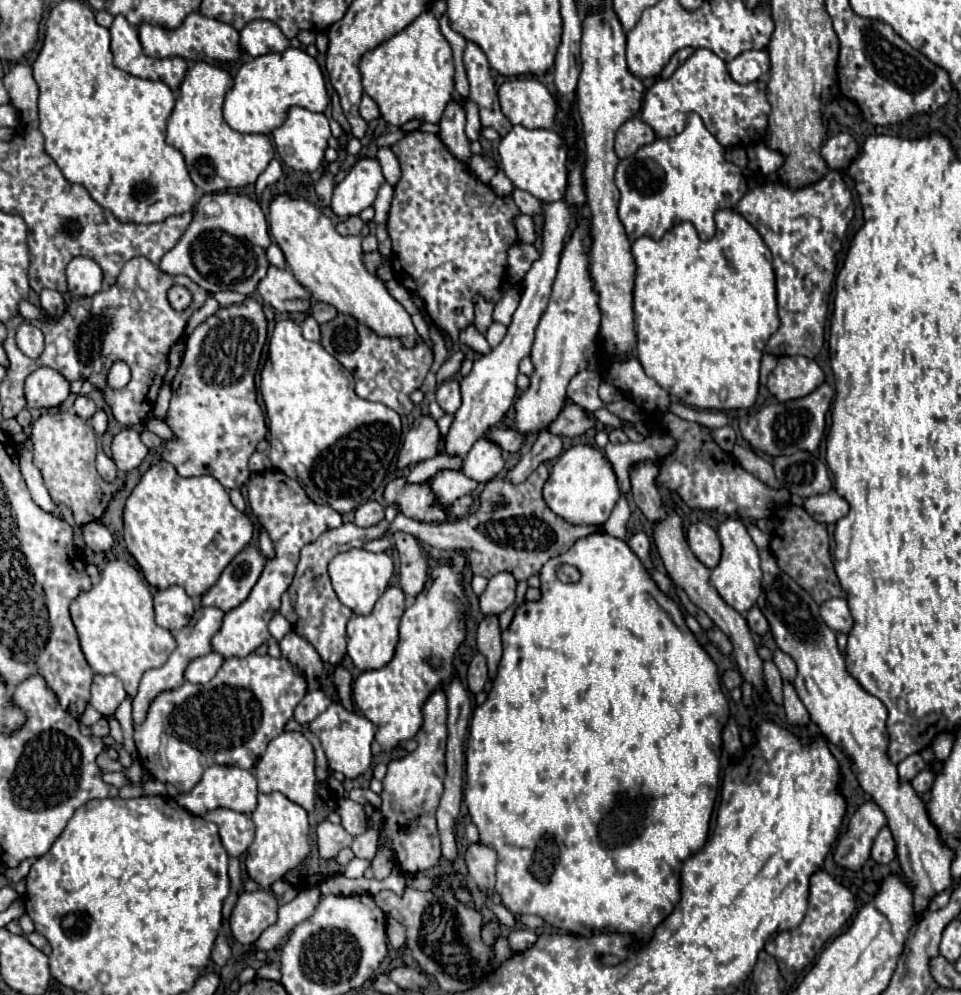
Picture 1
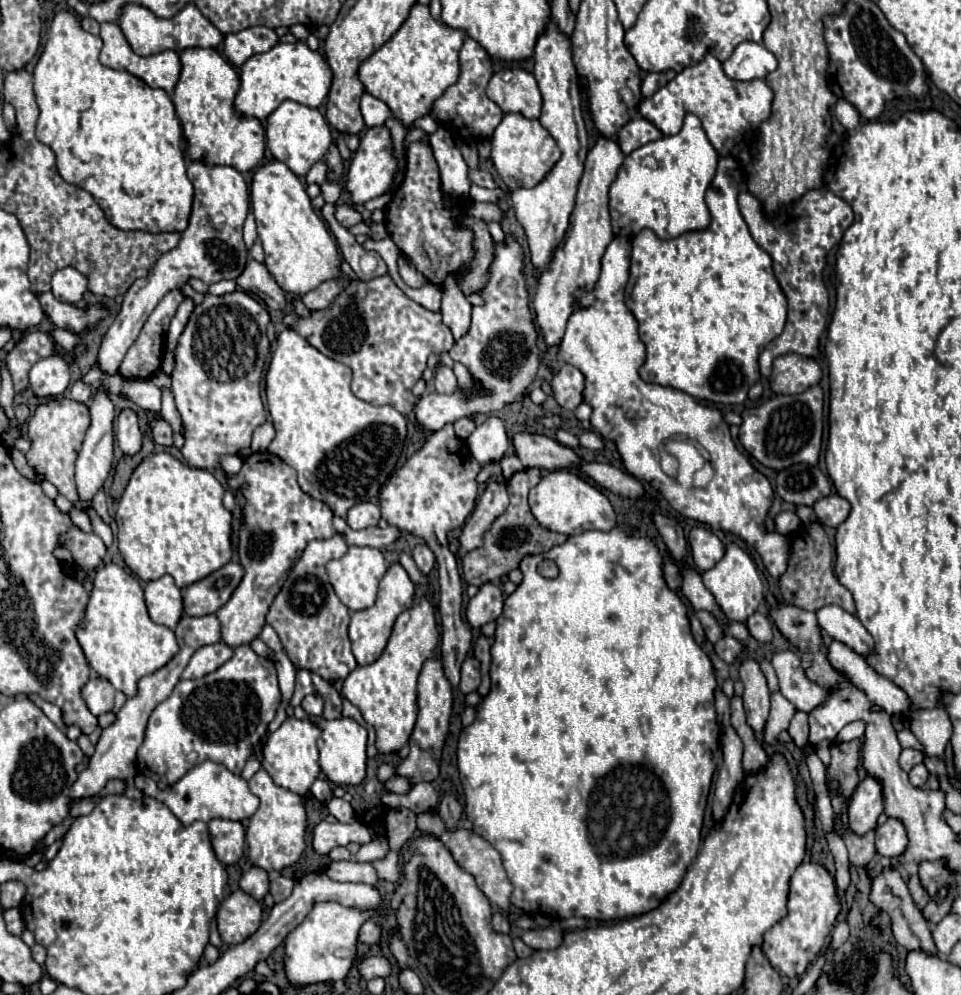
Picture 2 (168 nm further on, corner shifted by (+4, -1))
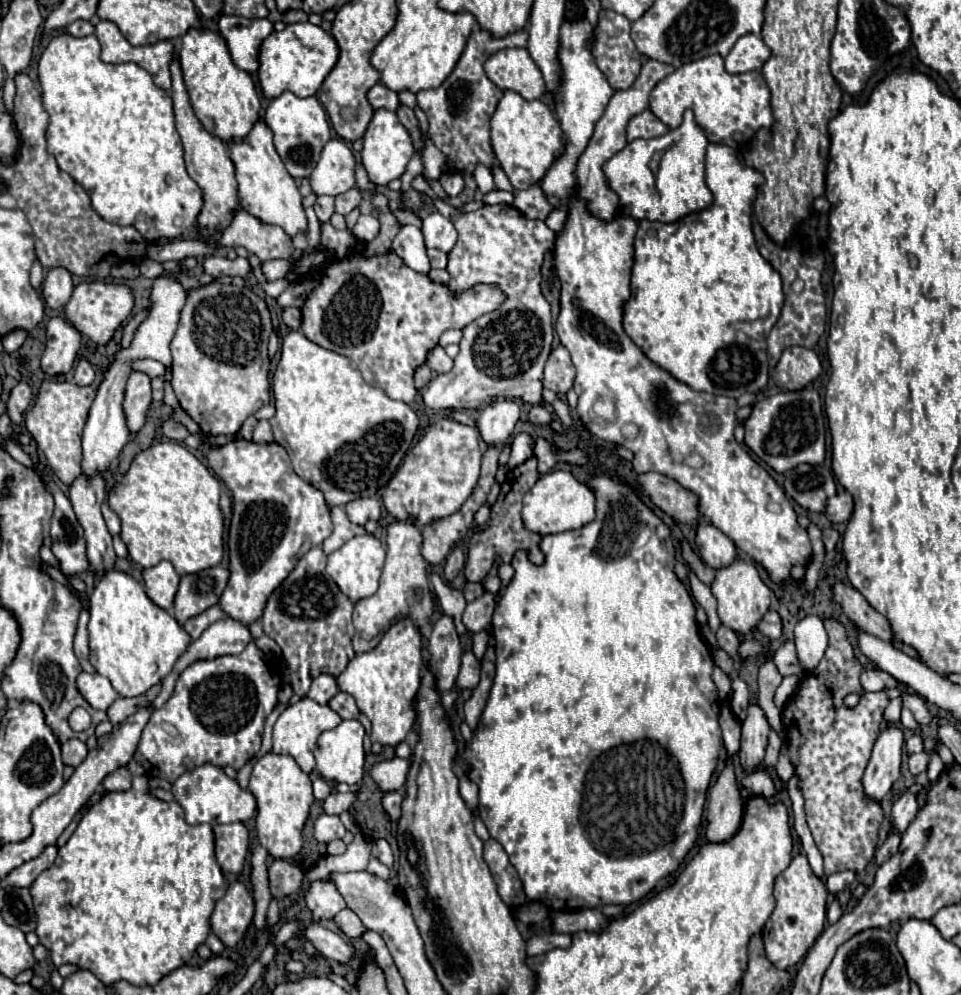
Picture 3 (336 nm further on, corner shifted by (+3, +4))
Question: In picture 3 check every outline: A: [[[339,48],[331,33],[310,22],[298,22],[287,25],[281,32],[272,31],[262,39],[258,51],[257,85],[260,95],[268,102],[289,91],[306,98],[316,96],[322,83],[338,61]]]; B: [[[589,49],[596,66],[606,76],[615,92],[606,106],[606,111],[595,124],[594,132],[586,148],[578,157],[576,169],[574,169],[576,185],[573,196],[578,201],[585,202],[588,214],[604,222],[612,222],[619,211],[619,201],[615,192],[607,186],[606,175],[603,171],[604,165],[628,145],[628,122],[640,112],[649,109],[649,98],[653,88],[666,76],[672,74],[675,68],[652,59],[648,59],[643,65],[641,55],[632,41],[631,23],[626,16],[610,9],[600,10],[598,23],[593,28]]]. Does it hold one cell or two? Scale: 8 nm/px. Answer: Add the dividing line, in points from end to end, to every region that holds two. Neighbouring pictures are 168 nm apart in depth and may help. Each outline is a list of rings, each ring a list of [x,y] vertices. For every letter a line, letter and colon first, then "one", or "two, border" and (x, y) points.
A: one
B: two, border (642, 64), (633, 83), (625, 89), (615, 91)

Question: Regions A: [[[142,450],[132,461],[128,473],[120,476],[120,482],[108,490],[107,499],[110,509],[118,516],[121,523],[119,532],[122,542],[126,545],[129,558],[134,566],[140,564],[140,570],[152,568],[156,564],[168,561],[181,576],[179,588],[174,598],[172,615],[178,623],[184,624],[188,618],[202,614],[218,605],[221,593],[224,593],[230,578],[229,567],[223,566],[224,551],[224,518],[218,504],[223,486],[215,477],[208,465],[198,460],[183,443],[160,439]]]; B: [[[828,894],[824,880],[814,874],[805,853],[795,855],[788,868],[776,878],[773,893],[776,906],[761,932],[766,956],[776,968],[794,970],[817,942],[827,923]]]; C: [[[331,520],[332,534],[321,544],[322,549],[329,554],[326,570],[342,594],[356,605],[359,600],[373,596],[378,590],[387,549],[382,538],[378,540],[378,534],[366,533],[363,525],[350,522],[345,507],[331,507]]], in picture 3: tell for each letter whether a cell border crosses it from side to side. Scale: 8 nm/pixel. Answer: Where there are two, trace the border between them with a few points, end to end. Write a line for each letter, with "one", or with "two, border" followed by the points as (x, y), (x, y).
A: two, border (220, 563), (200, 570), (181, 577)
B: one
C: two, border (365, 533), (354, 535), (329, 555)

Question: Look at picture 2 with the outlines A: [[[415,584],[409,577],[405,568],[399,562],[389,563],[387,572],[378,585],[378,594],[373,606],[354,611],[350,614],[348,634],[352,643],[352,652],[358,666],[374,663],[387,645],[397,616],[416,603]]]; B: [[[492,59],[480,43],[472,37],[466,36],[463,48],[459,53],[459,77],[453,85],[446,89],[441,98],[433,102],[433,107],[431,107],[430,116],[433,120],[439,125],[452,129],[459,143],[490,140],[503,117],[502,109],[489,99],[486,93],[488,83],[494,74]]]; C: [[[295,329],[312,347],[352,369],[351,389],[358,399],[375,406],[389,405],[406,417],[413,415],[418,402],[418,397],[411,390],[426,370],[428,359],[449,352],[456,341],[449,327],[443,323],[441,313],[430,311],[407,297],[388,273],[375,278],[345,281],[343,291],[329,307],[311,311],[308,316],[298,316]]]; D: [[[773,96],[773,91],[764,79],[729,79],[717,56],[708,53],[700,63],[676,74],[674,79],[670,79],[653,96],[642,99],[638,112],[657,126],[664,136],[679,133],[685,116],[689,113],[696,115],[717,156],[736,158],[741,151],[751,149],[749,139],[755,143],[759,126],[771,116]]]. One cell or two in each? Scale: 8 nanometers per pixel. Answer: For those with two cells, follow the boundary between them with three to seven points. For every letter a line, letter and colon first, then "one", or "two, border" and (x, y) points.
A: one
B: one
C: one
D: one

